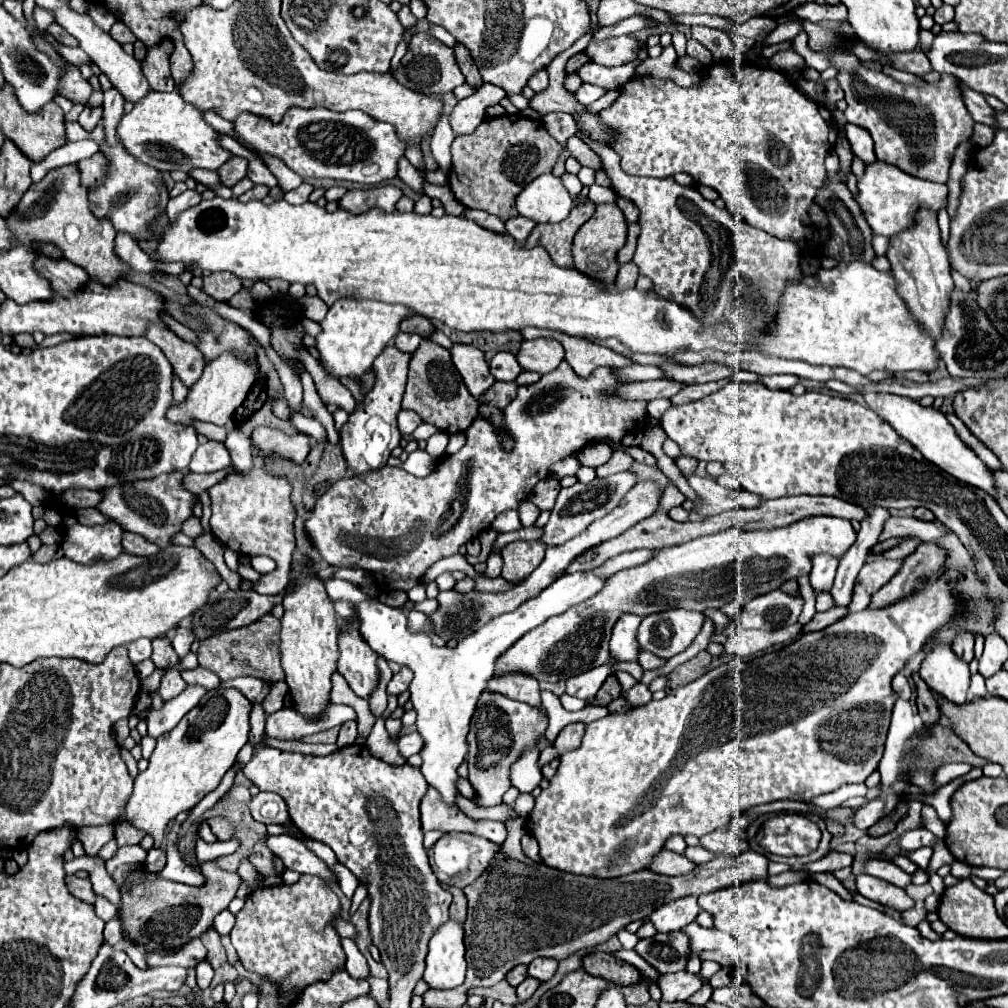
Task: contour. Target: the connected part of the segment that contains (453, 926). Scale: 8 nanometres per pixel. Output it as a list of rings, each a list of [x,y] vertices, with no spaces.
[[[448,920],[430,938],[424,980],[432,988],[460,986],[468,968],[464,954],[464,926],[458,920]]]

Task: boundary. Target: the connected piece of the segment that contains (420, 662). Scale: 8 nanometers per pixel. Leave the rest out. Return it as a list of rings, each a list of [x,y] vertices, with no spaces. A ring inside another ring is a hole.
[[[594,570],[564,574],[558,580],[554,580],[548,588],[544,588],[536,598],[526,600],[512,612],[494,616],[488,624],[484,624],[470,636],[462,638],[454,648],[448,646],[438,648],[430,642],[428,636],[408,632],[406,614],[400,608],[390,608],[378,600],[360,602],[360,604],[334,600],[340,626],[344,626],[346,620],[350,620],[356,610],[360,618],[360,632],[362,638],[368,642],[368,646],[376,654],[384,656],[386,660],[392,660],[400,666],[408,666],[414,672],[414,680],[410,684],[410,694],[412,694],[410,702],[414,704],[414,710],[418,714],[416,718],[418,734],[424,740],[424,746],[420,750],[422,756],[420,770],[426,782],[440,794],[440,798],[448,806],[456,806],[456,800],[460,798],[456,782],[460,778],[458,766],[464,762],[468,754],[466,736],[470,730],[470,718],[474,714],[480,692],[488,688],[486,680],[494,674],[496,662],[502,656],[502,652],[512,648],[526,632],[536,628],[538,624],[594,596],[598,590],[604,588],[606,580],[608,576],[598,576],[594,574]]]

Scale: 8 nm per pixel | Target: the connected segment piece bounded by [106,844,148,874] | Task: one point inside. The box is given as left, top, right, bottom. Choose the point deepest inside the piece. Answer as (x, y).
(136, 853)

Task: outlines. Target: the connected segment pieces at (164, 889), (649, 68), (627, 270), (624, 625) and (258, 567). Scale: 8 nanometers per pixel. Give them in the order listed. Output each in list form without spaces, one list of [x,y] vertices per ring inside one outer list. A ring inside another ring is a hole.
[[[214,862],[204,864],[206,884],[202,886],[158,880],[156,874],[150,874],[142,882],[142,874],[144,870],[136,870],[122,884],[120,890],[124,904],[118,914],[124,924],[124,936],[130,936],[146,948],[178,948],[178,944],[186,944],[186,940],[202,936],[202,932],[212,926],[212,918],[228,908],[240,888],[240,876],[220,870]]]
[[[670,44],[664,48],[664,52],[658,58],[648,58],[646,62],[638,62],[636,74],[638,76],[646,74],[646,76],[656,76],[656,78],[670,78],[670,80],[676,80],[676,84],[682,84],[682,86],[694,84],[696,74],[688,74],[688,72],[672,68],[676,59],[677,54],[674,52],[674,46]]]
[[[626,262],[626,264],[622,264],[620,270],[618,270],[616,286],[618,286],[618,288],[634,286],[634,284],[636,284],[636,278],[638,278],[638,266],[636,266],[634,262]]]
[[[622,614],[618,622],[614,624],[612,630],[612,640],[610,640],[610,652],[612,658],[618,662],[628,662],[636,660],[638,656],[638,624],[642,622],[640,616],[636,614]]]
[[[254,556],[252,558],[252,568],[256,572],[260,572],[260,574],[268,574],[268,572],[274,570],[274,562],[270,558],[266,558],[266,556]]]

